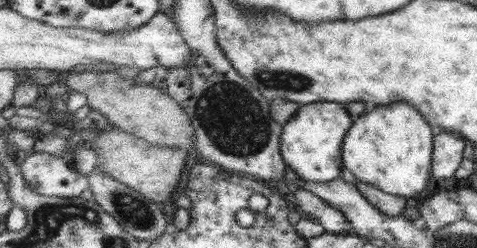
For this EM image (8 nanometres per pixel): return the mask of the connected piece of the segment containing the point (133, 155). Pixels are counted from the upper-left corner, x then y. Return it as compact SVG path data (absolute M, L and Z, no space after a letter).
M116 128L99 136L96 146L92 149L98 155L95 168L100 168L104 174L117 178L122 184L133 188L157 204L171 198L170 194L173 194L181 184L181 174L185 170L189 154L179 147L162 148L153 145L147 140L141 140Z

